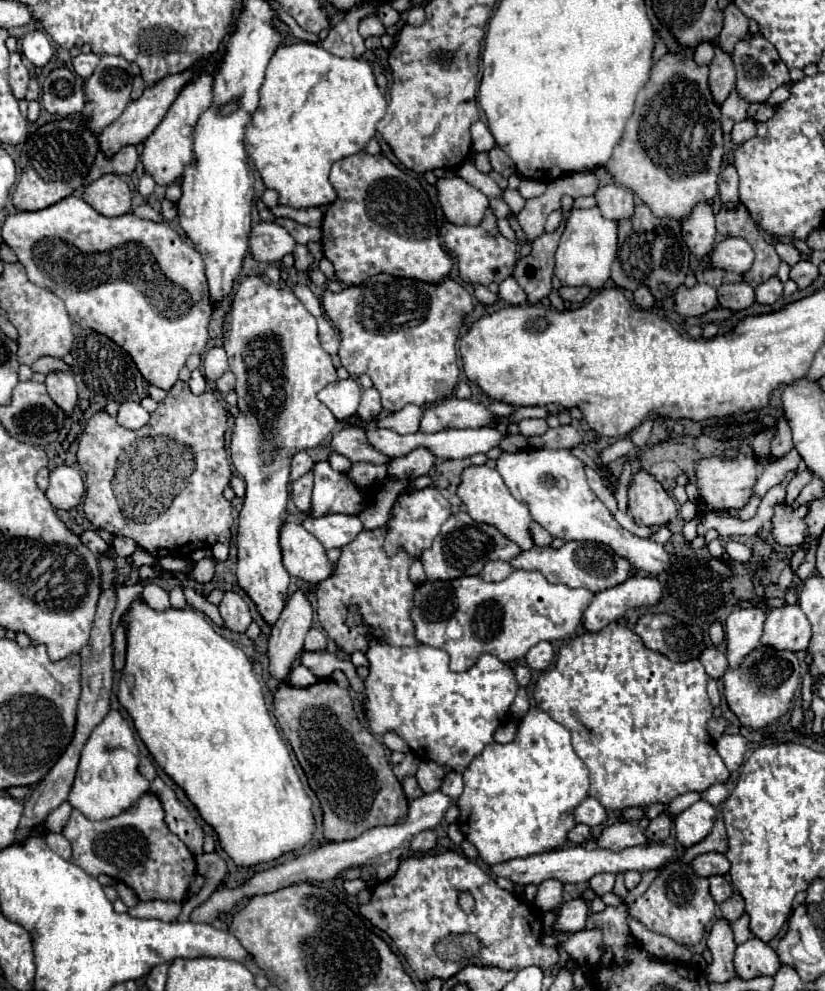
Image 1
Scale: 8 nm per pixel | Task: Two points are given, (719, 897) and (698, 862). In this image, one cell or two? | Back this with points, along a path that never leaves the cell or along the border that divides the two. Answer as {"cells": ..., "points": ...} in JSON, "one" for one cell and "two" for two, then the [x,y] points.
{"cells":"two","points":[[708,877],[715,875],[728,876]]}

